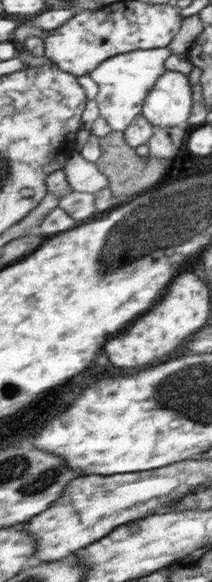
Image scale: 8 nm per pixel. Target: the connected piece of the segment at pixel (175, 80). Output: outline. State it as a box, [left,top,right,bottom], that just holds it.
[140,68,192,128]

